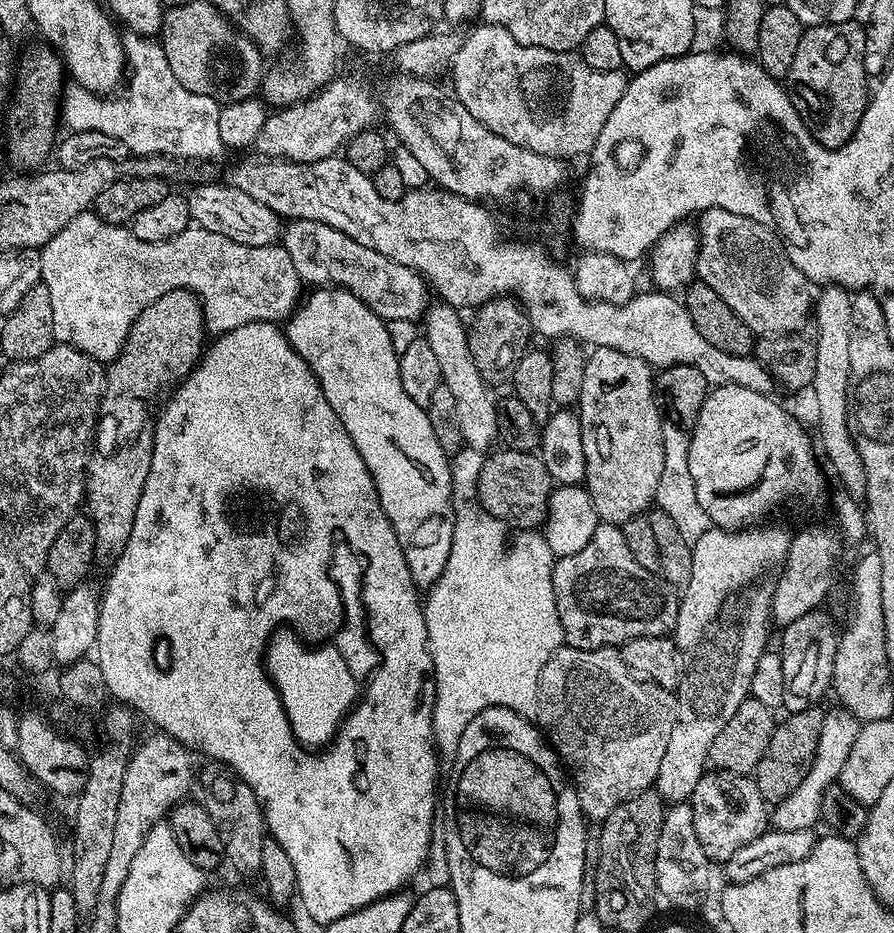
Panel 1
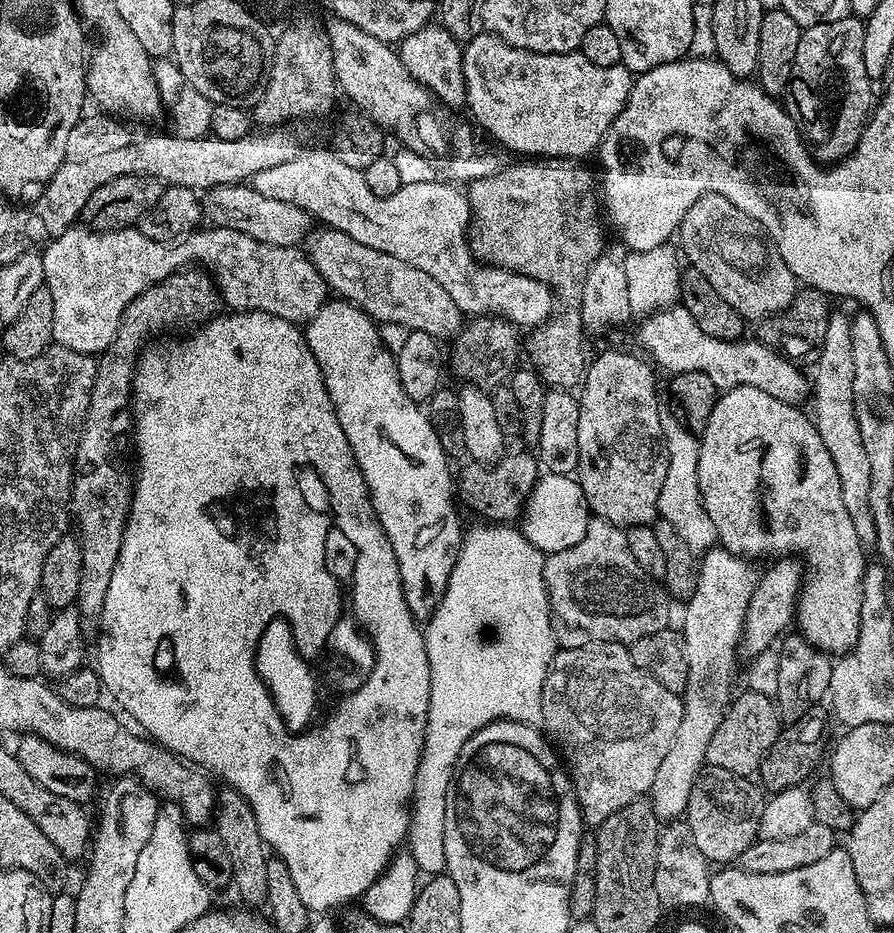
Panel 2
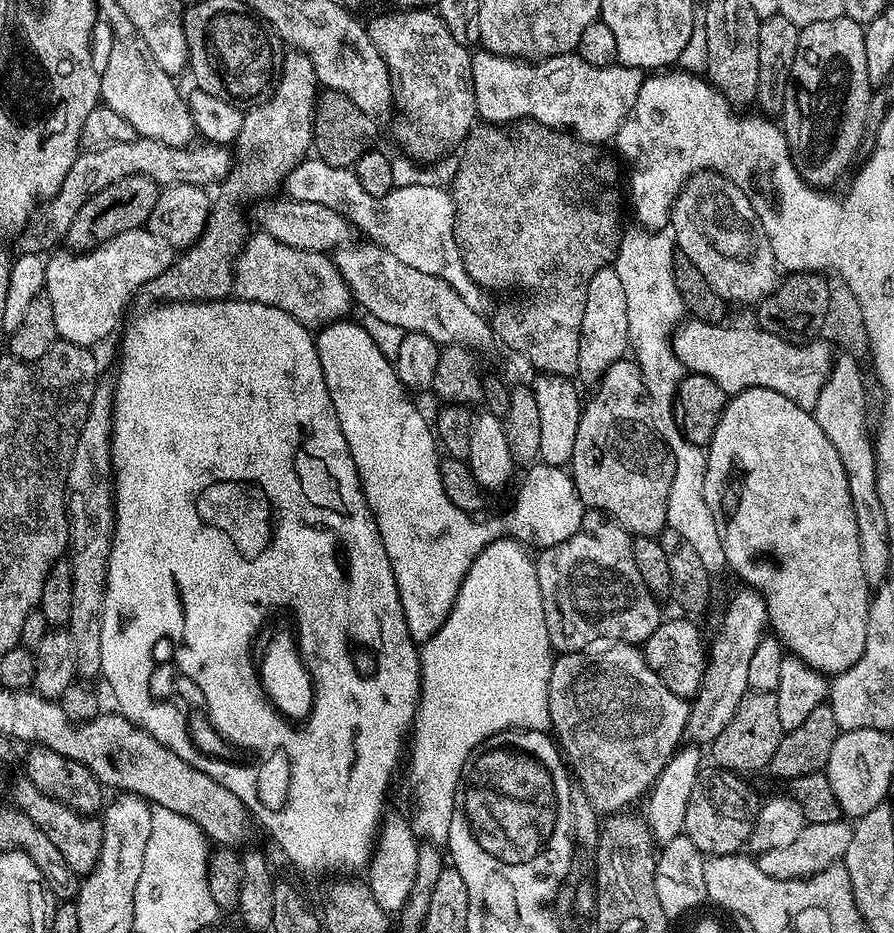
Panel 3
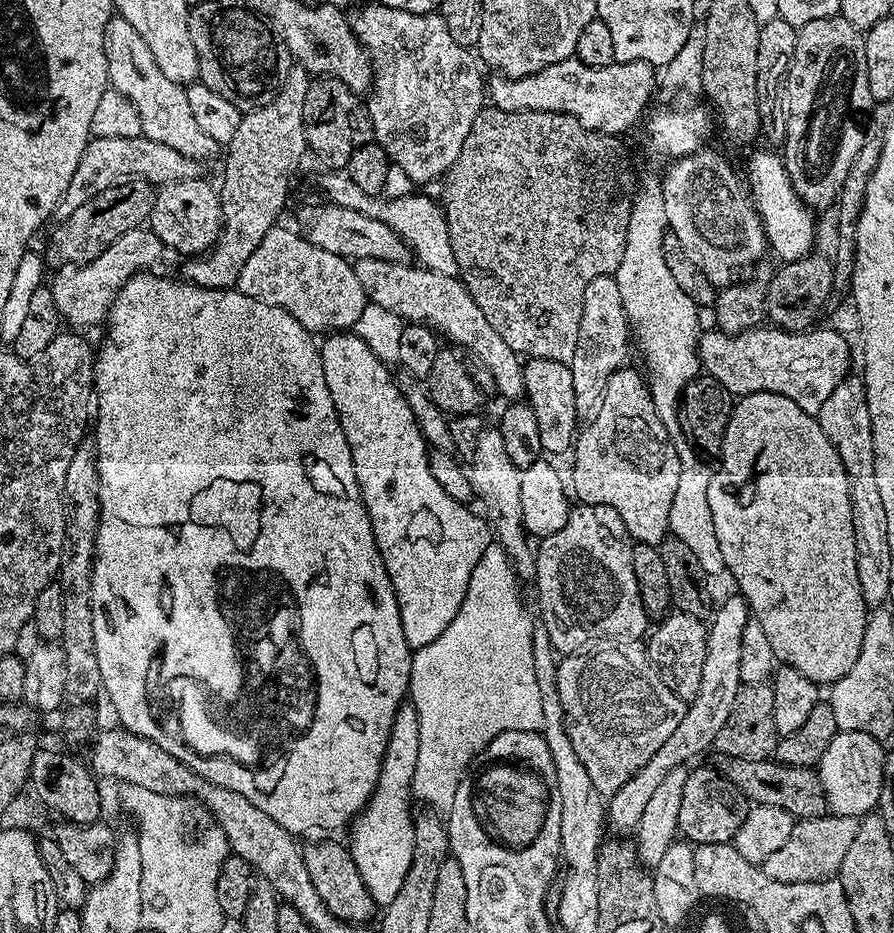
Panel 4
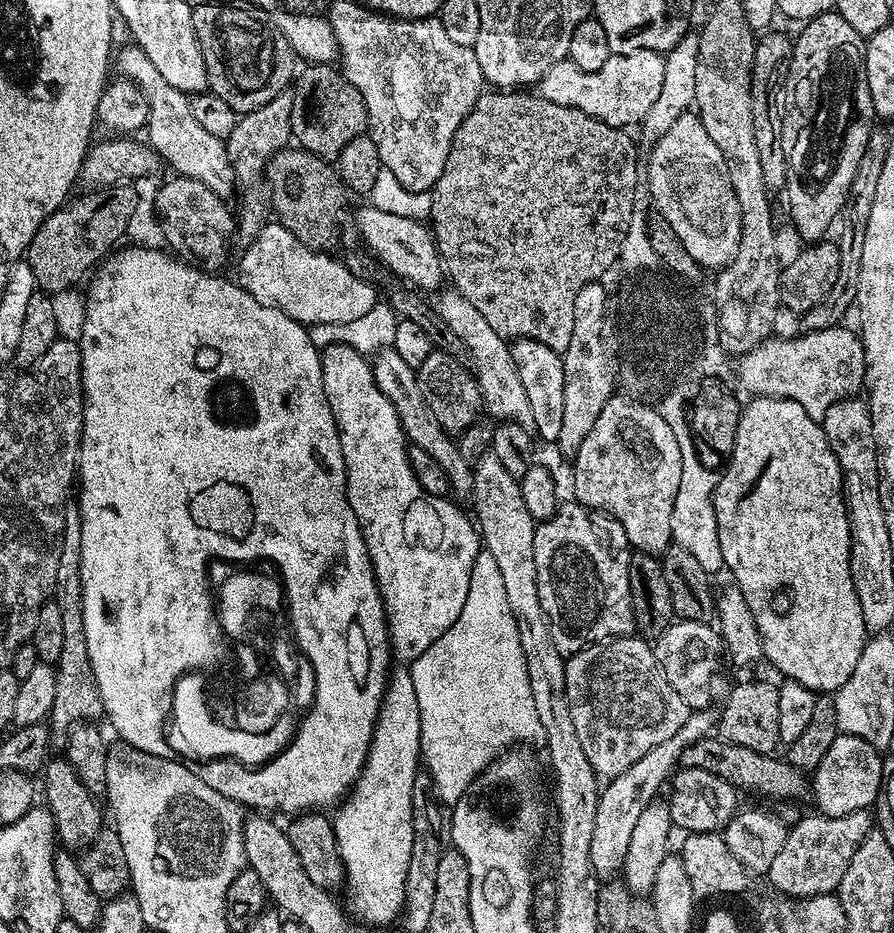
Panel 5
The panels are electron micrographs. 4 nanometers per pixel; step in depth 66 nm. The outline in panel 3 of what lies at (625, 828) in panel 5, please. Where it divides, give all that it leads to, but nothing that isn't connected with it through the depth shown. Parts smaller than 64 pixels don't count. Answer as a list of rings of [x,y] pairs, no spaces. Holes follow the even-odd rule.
[[[740,586],[740,589],[728,600],[728,609],[724,612],[724,621],[720,624],[720,633],[717,634],[712,648],[710,644],[710,655],[706,660],[703,687],[696,693],[690,704],[686,729],[686,736],[689,741],[700,746],[711,745],[712,740],[718,738],[718,734],[722,734],[722,730],[726,728],[726,722],[730,722],[730,718],[734,718],[734,710],[738,710],[738,702],[742,702],[742,698],[750,690],[748,675],[750,674],[750,658],[754,656],[754,646],[758,644],[760,637],[765,635],[768,627],[768,611],[764,605],[763,595],[751,586]]]

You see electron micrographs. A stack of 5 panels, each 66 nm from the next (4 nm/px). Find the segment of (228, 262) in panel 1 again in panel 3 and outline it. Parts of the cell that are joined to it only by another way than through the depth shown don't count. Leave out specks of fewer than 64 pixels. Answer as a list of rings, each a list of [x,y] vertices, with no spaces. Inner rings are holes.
[[[147,227],[111,236],[105,244],[79,254],[72,250],[53,251],[47,257],[44,292],[50,298],[50,306],[54,306],[57,337],[71,344],[96,346],[119,326],[120,315],[132,295],[149,284],[169,259],[169,249]],[[261,231],[249,235],[244,251],[235,260],[232,286],[239,299],[274,306],[279,312],[293,316],[299,324],[309,330],[319,329],[323,325],[332,324],[335,320],[343,320],[351,313],[348,311],[354,308],[352,292],[337,270],[335,259],[324,252],[311,252],[288,246],[286,242],[280,242],[278,238],[270,238]]]

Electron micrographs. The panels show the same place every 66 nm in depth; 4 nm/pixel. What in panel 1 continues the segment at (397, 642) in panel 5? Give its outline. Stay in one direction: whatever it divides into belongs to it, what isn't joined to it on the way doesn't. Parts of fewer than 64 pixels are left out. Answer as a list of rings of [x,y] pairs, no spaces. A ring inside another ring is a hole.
[[[316,286],[309,292],[312,293],[309,296],[307,293],[303,297],[302,303],[286,321],[288,341],[290,346],[294,346],[294,350],[306,361],[310,366],[310,370],[318,378],[318,382],[322,386],[322,394],[326,394],[326,402],[330,402],[331,408],[334,409],[334,414],[338,414],[342,426],[346,426],[346,434],[350,434],[350,442],[354,442],[354,450],[358,450],[358,454],[362,454],[362,462],[366,462],[368,472],[374,478],[374,486],[378,490],[378,502],[382,502],[382,510],[386,510],[386,518],[390,518],[390,526],[394,526],[394,534],[398,534],[398,546],[400,547],[402,562],[406,566],[410,566],[413,585],[417,589],[427,590],[432,587],[434,582],[438,582],[442,570],[446,570],[446,558],[450,558],[450,546],[454,538],[452,465],[449,453],[444,452],[442,446],[438,446],[438,438],[434,438],[434,430],[430,427],[430,418],[426,409],[418,406],[418,402],[413,402],[406,395],[406,389],[402,387],[402,378],[398,374],[400,358],[395,352],[386,321],[378,314],[374,314],[374,310],[370,310],[370,306],[366,306],[366,302],[354,298],[354,294],[350,294],[345,288]]]

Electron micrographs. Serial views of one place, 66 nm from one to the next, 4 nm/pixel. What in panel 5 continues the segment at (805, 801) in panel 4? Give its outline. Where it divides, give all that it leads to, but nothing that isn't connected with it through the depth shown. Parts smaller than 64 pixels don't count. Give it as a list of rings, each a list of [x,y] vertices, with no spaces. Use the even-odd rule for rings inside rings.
[[[709,734],[703,740],[694,742],[690,746],[686,746],[686,750],[682,750],[680,755],[680,768],[693,768],[694,770],[710,770],[710,774],[718,774],[718,778],[722,778],[726,782],[730,782],[732,787],[744,792],[758,792],[762,796],[770,796],[774,800],[796,800],[800,795],[806,792],[806,776],[805,773],[799,772],[793,764],[789,764],[787,759],[781,758],[779,755],[769,754],[767,752],[755,752],[746,746],[738,746],[723,738],[717,738],[715,735]]]

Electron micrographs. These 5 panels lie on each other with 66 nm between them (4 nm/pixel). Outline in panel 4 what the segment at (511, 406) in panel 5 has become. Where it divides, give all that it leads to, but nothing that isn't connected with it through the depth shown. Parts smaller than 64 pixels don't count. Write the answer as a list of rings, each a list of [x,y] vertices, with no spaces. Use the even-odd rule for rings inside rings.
[[[362,258],[355,261],[354,267],[358,282],[362,282],[362,290],[371,303],[393,311],[405,321],[426,324],[441,337],[449,336],[453,345],[468,347],[473,354],[478,354],[486,362],[487,369],[494,376],[498,393],[501,397],[505,396],[505,401],[516,402],[524,396],[524,366],[521,357],[510,346],[506,346],[498,330],[486,322],[486,314],[478,310],[478,302],[470,298],[460,279],[432,272],[423,266],[408,268],[407,263],[395,264],[378,258]]]

